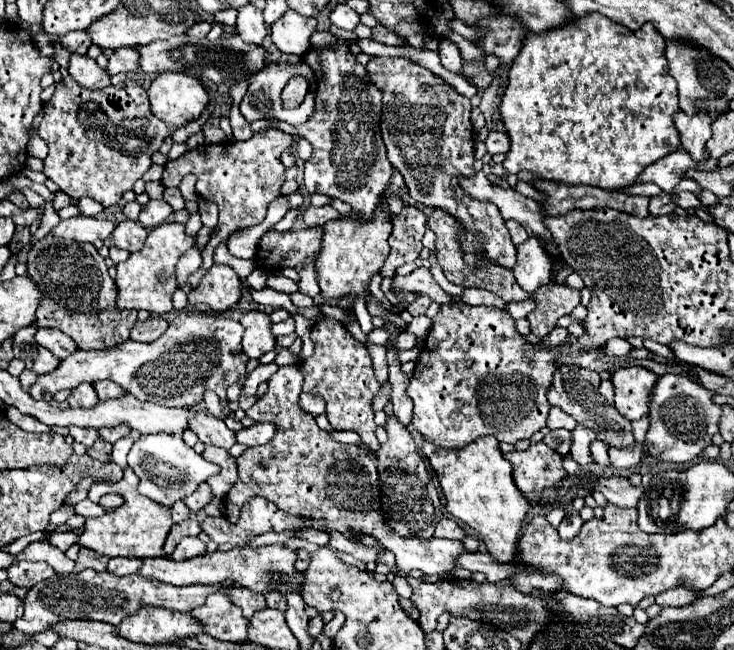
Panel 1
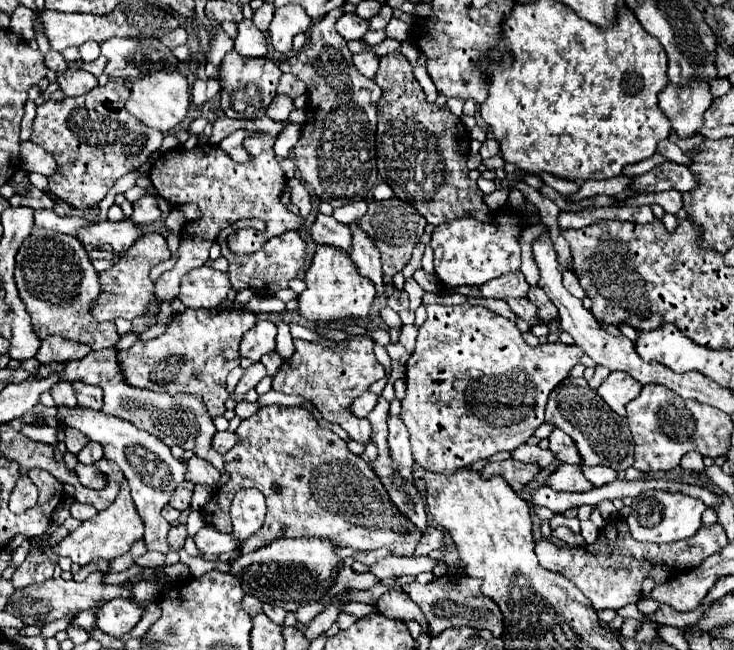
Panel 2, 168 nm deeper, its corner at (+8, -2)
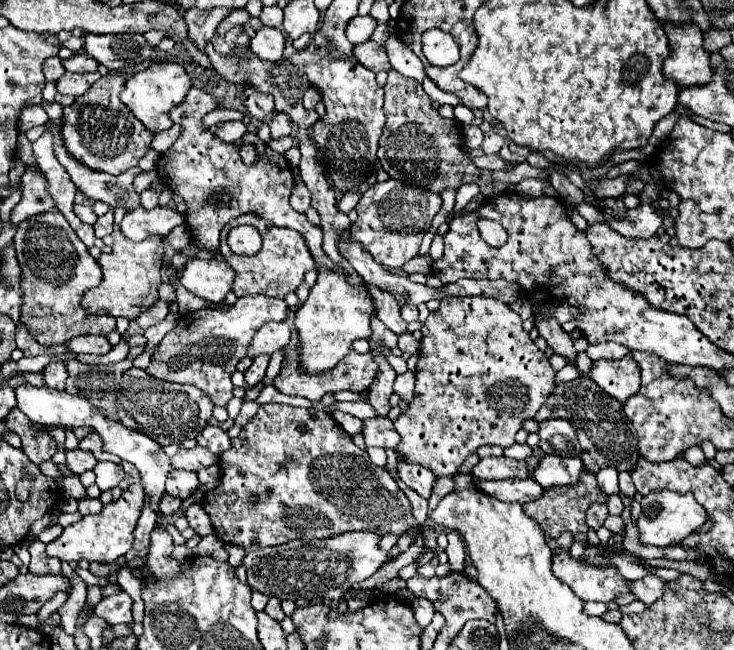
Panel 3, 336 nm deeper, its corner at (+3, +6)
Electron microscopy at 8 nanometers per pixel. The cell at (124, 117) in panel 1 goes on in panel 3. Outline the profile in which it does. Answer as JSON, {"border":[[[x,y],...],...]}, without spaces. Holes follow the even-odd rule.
{"border":[[[108,73],[96,81],[88,93],[76,97],[76,101],[64,107],[64,121],[62,121],[62,139],[68,153],[94,171],[104,171],[110,175],[120,175],[130,167],[138,165],[138,159],[146,155],[150,143],[154,139],[154,131],[150,131],[134,113],[120,101],[120,93],[124,91],[126,81],[116,75]]]}

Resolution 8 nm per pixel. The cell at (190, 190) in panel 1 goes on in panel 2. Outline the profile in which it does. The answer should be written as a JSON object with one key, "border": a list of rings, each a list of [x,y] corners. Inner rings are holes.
{"border":[[[173,207],[171,213],[169,213],[169,217],[167,217],[167,221],[165,221],[165,227],[167,227],[169,231],[173,231],[173,233],[179,233],[181,227],[183,227],[183,223],[185,223],[185,219],[183,219],[181,211]]]}

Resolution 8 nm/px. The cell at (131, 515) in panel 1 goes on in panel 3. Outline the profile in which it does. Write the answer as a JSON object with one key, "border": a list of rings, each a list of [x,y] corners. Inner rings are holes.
{"border":[[[140,483],[130,485],[126,491],[122,491],[120,499],[108,503],[102,507],[100,513],[96,515],[86,515],[78,523],[70,525],[64,529],[64,533],[46,545],[46,553],[50,557],[58,557],[62,561],[116,561],[122,557],[134,541],[134,527],[140,517],[140,511],[144,507],[144,489]]]}

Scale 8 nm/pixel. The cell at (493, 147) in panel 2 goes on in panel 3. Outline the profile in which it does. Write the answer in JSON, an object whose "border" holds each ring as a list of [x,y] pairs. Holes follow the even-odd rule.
{"border":[[[488,131],[484,133],[484,141],[482,141],[482,151],[486,155],[492,155],[492,153],[498,153],[504,145],[504,137],[500,137],[496,131]]]}

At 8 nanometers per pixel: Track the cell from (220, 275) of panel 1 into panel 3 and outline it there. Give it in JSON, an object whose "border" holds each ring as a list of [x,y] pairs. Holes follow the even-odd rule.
{"border":[[[192,259],[180,271],[180,283],[194,295],[210,303],[220,303],[232,291],[234,275],[234,269],[226,261]]]}

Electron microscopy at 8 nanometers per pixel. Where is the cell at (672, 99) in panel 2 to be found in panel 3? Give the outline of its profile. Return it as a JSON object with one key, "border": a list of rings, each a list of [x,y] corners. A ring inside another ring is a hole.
{"border":[[[672,29],[672,33],[666,35],[670,41],[670,55],[664,61],[664,77],[676,81],[678,87],[694,87],[710,83],[712,79],[710,55],[702,47],[702,35],[696,33],[696,29]]]}

